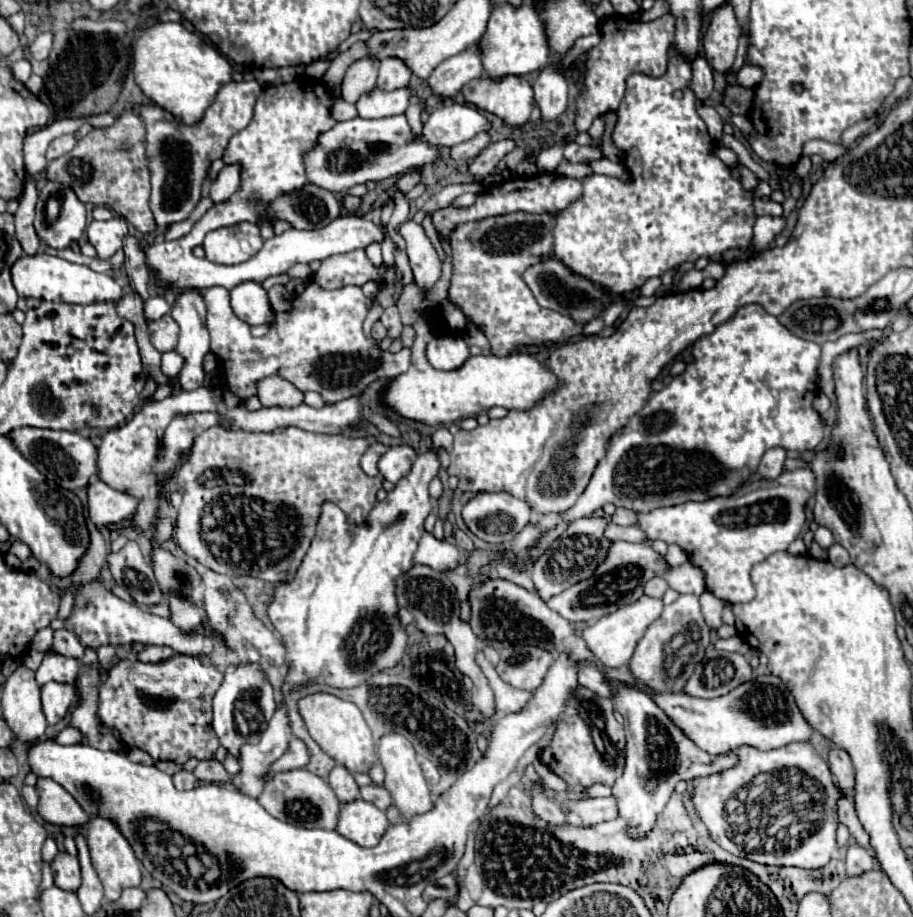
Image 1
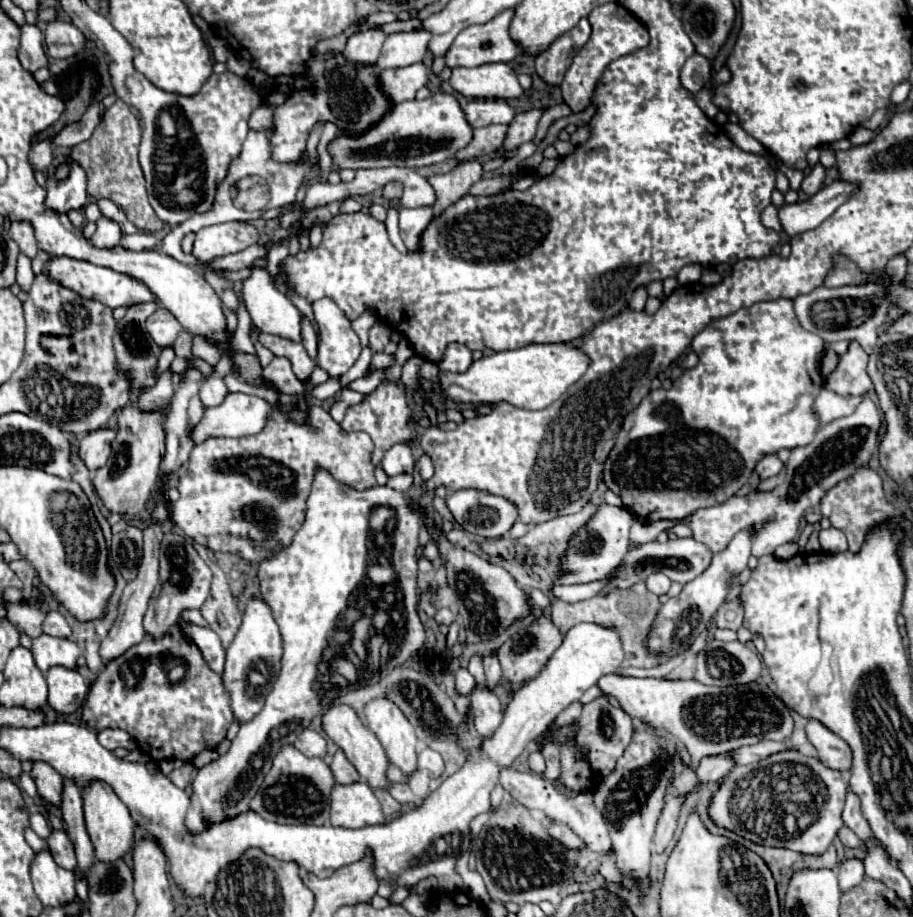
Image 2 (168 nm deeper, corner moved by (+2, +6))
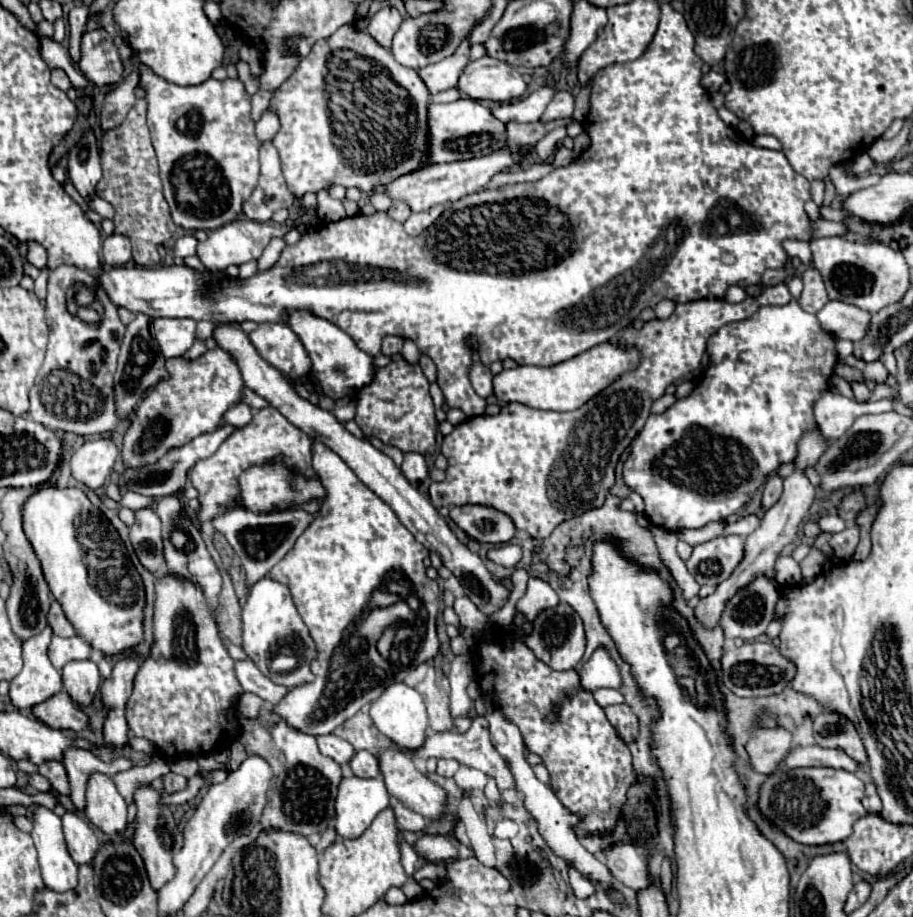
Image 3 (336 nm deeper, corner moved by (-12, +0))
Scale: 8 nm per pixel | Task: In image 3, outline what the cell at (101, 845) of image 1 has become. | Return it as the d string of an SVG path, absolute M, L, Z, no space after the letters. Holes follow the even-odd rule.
M90 774L82 814L104 834L118 834L126 826L126 802L106 774Z

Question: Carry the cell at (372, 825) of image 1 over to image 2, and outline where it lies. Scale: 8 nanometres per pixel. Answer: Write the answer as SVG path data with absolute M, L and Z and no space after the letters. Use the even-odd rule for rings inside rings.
M354 782L348 786L336 784L332 790L332 812L330 824L342 828L366 828L372 824L382 824L386 818L382 814L380 802L376 800L372 788L364 782Z

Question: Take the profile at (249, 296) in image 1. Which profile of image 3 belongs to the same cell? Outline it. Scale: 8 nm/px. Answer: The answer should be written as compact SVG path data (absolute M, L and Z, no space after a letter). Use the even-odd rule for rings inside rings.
M292 312L288 318L288 326L300 336L310 360L312 360L312 374L318 378L322 390L330 398L342 398L356 394L362 386L370 384L374 378L374 358L360 350L356 342L342 332L332 322L318 318L310 312Z

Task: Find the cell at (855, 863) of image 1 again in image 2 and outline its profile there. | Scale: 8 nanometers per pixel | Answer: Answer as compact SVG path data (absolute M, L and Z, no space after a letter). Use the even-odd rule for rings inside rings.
M846 858L842 860L840 864L840 870L838 870L838 884L840 884L840 890L850 890L854 888L856 884L860 884L860 880L864 878L864 864L860 858Z

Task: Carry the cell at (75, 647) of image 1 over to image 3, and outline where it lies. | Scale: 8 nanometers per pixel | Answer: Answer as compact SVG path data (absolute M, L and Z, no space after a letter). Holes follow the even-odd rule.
M54 600L52 602L52 608L48 612L48 624L50 628L54 630L56 636L64 636L64 638L70 638L70 636L76 636L76 630L72 628L72 624L68 622L68 618L64 616L62 612L62 606Z

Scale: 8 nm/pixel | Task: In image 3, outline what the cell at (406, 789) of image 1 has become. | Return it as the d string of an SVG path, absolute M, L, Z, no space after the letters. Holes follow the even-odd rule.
M394 682L394 684L386 686L382 690L382 694L370 704L370 716L372 716L374 726L378 728L378 732L388 736L396 746L416 750L416 748L420 748L424 744L428 718L426 718L424 700L414 688L410 688L410 686L402 684L402 682Z

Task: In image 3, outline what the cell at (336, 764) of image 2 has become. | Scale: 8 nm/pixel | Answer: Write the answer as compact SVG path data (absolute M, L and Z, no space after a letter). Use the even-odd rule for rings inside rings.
M360 750L354 754L354 758L350 760L352 772L360 778L378 778L380 776L380 764L378 764L378 756L368 752L368 750Z

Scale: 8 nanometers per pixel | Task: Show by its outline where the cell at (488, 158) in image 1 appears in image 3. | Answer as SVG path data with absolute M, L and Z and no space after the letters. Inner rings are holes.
M558 92L554 100L548 104L546 112L542 114L542 122L550 122L556 118L572 118L574 112L574 94L572 92Z

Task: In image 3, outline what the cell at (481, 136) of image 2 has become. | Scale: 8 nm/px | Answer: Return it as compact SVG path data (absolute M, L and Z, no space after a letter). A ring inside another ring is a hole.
M554 120L554 122L530 122L530 124L520 124L520 122L510 122L508 124L508 148L528 148L534 146L538 140L542 140L550 130L556 126L566 124L564 120Z

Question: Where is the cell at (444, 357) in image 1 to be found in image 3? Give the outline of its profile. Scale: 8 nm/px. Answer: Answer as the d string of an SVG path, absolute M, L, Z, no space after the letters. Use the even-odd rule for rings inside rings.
M476 356L472 360L474 360L474 366L472 366L472 372L470 372L470 382L472 382L478 396L490 398L494 394L494 388L492 388L492 378L494 376L492 376L490 368L480 364L480 360Z

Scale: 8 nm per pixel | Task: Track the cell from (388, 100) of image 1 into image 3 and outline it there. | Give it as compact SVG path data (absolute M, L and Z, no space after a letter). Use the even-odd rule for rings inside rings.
M464 40L450 58L444 58L442 62L430 64L420 70L420 76L426 82L430 94L456 86L464 66L470 62L470 46L470 40Z

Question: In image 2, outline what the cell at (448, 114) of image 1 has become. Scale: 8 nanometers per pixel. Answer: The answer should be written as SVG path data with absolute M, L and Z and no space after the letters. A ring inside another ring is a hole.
M470 100L464 106L464 114L472 128L488 124L508 124L514 118L514 108L504 100Z

